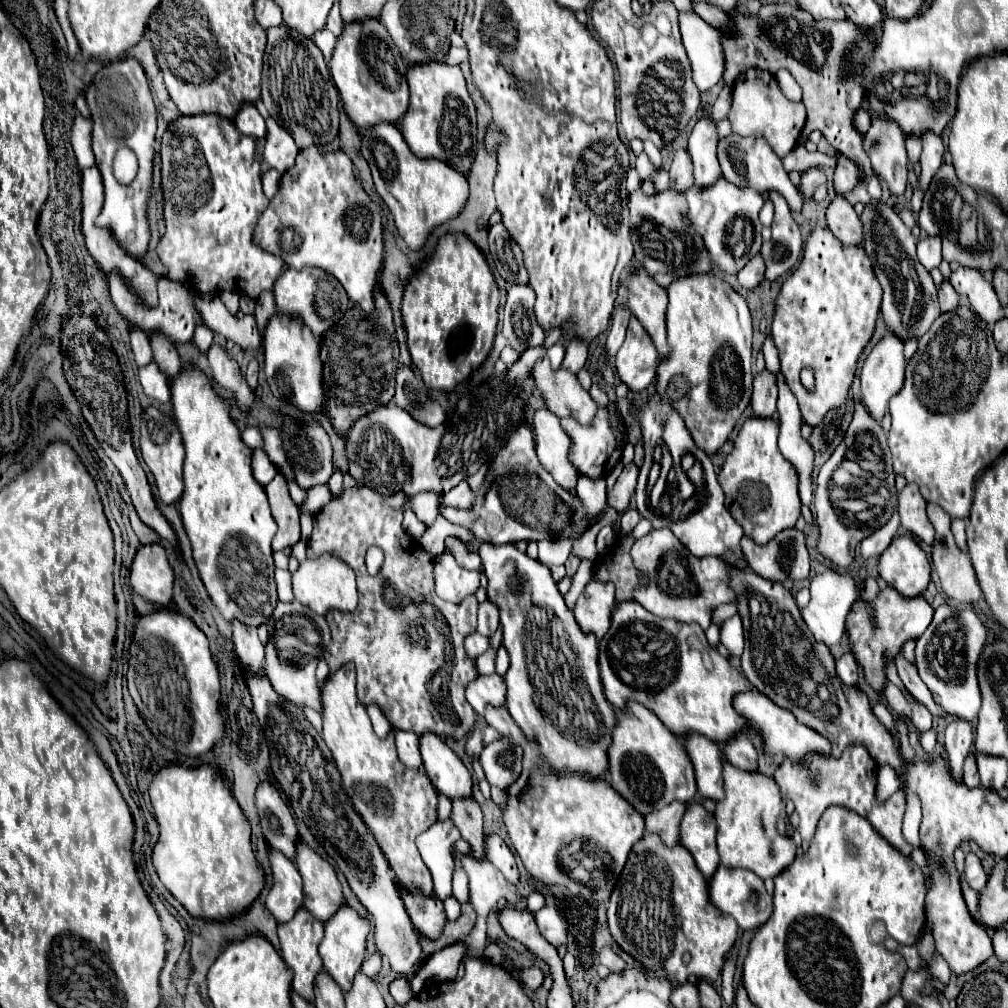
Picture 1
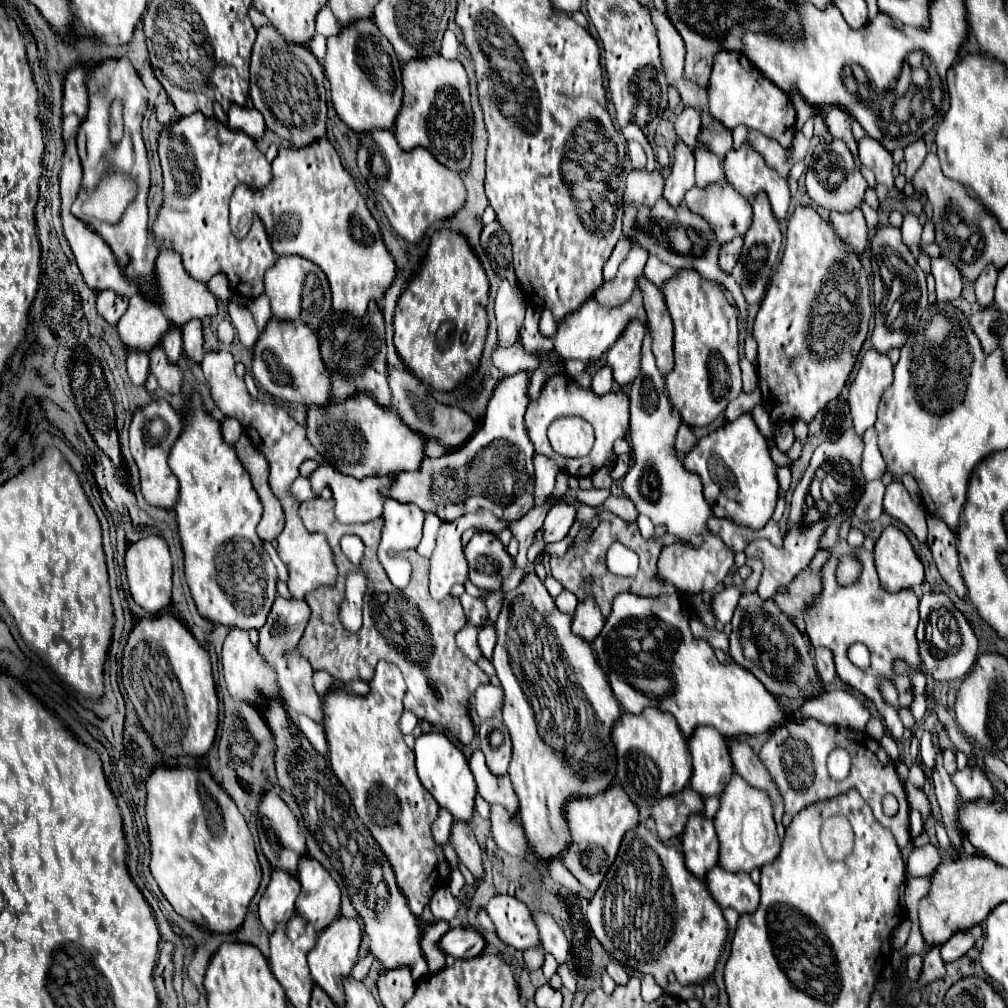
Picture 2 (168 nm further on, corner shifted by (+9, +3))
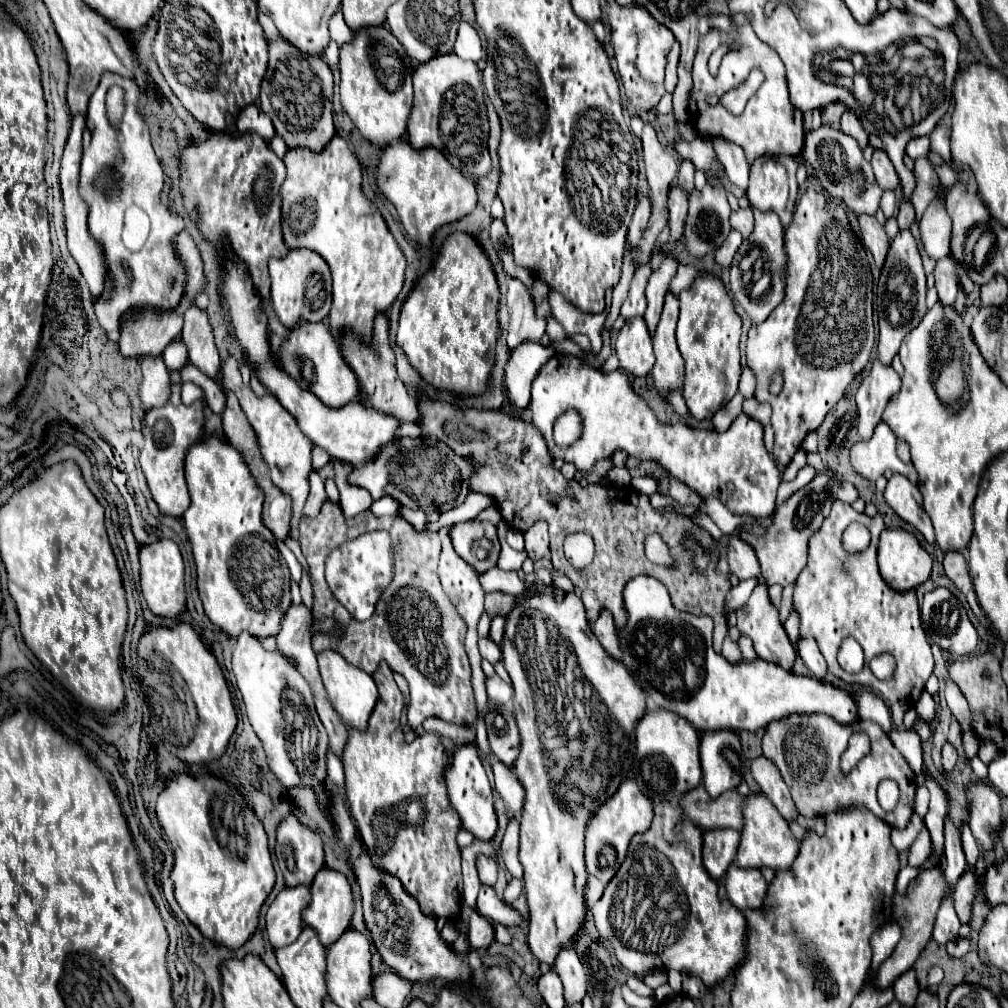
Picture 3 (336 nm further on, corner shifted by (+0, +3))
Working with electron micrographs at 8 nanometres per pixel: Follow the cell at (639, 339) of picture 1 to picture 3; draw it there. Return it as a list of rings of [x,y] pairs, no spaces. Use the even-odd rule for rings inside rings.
[[[643,317],[629,319],[617,335],[617,357],[621,371],[633,377],[645,377],[655,363],[651,337]]]

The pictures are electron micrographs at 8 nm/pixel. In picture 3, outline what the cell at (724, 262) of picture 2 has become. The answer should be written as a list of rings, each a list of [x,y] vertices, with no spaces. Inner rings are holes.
[[[731,231],[729,233],[729,239],[725,239],[725,243],[721,245],[721,249],[717,249],[717,255],[715,255],[715,261],[721,265],[721,267],[729,267],[737,249],[741,247],[743,243],[743,237],[737,233],[737,231]]]

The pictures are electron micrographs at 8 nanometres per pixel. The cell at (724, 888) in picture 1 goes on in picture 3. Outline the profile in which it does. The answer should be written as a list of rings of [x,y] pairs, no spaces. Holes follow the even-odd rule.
[[[731,863],[723,877],[723,885],[731,903],[739,911],[761,909],[761,903],[767,893],[767,883],[759,869],[741,869]]]

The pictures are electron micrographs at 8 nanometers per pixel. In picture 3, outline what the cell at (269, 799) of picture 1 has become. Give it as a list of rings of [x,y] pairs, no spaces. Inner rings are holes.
[[[287,815],[277,827],[275,855],[289,887],[311,885],[323,867],[323,841],[295,815]]]

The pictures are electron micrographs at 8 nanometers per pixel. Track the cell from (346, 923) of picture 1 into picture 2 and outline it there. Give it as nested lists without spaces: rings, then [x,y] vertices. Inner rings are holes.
[[[338,917],[330,927],[326,927],[320,937],[316,947],[308,953],[308,967],[312,973],[314,983],[326,991],[326,995],[338,1005],[344,1005],[344,987],[342,981],[346,977],[350,977],[350,971],[354,967],[354,963],[358,961],[358,949],[360,949],[360,939],[362,939],[362,929],[358,925],[358,921],[354,919],[346,919],[346,917]]]

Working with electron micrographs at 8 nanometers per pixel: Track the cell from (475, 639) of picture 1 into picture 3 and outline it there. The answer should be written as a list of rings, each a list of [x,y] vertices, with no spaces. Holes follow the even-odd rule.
[[[489,637],[487,639],[479,639],[479,653],[483,659],[487,659],[489,663],[497,663],[501,661],[501,647],[497,643],[493,643]]]

